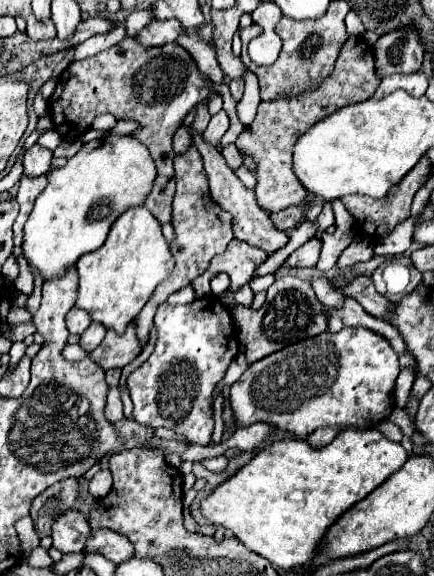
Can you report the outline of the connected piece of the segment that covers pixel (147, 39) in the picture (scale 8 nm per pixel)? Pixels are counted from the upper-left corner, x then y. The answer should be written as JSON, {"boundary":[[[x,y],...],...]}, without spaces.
{"boundary":[[[151,20],[141,32],[139,42],[143,46],[165,46],[169,42],[175,42],[177,36],[181,36],[185,28],[177,20]]]}

